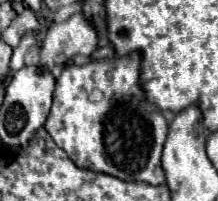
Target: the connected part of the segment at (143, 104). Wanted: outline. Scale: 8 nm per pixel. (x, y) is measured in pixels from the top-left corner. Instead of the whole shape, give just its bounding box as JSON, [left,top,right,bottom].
[44,53,168,183]

